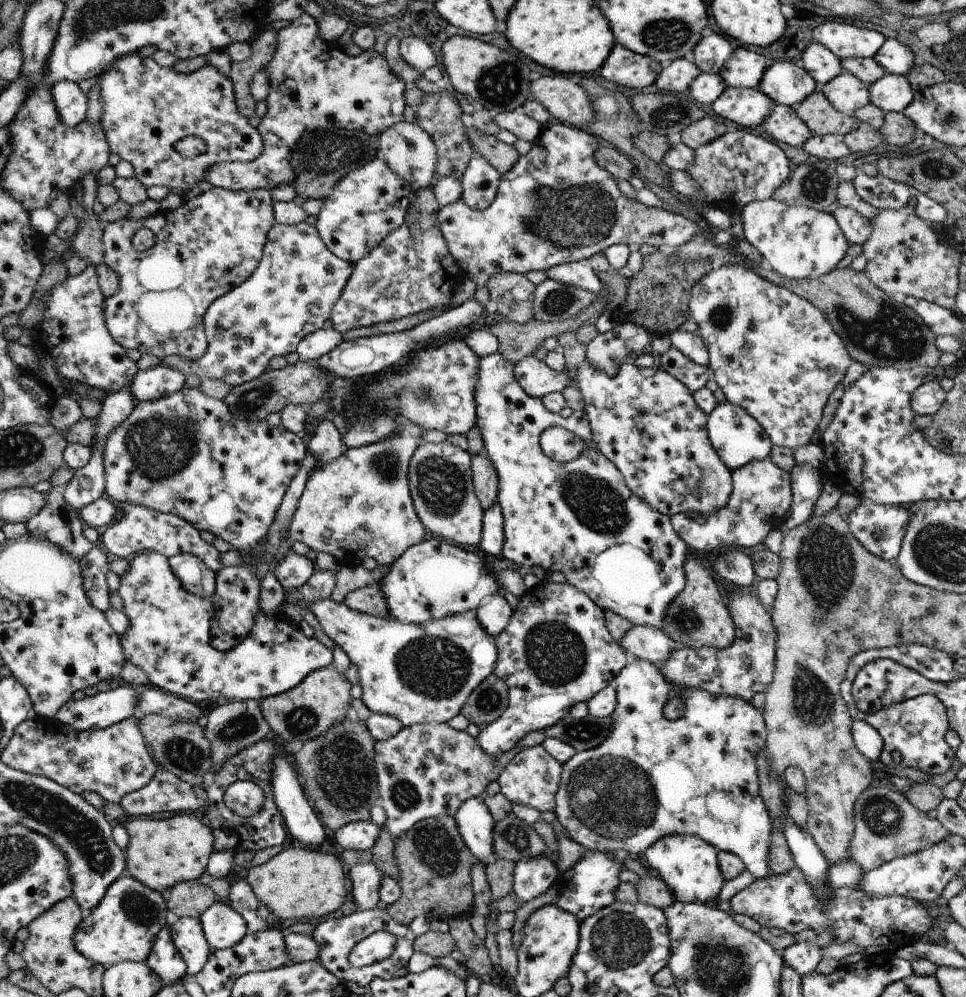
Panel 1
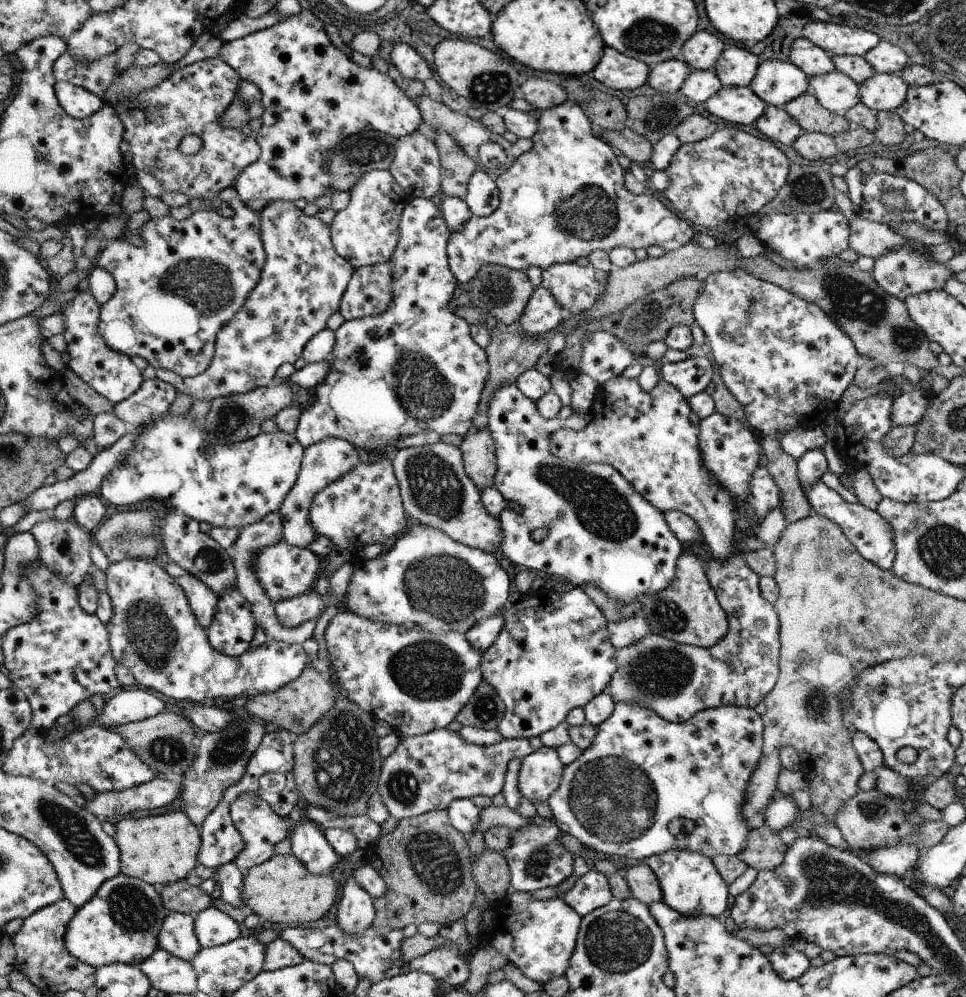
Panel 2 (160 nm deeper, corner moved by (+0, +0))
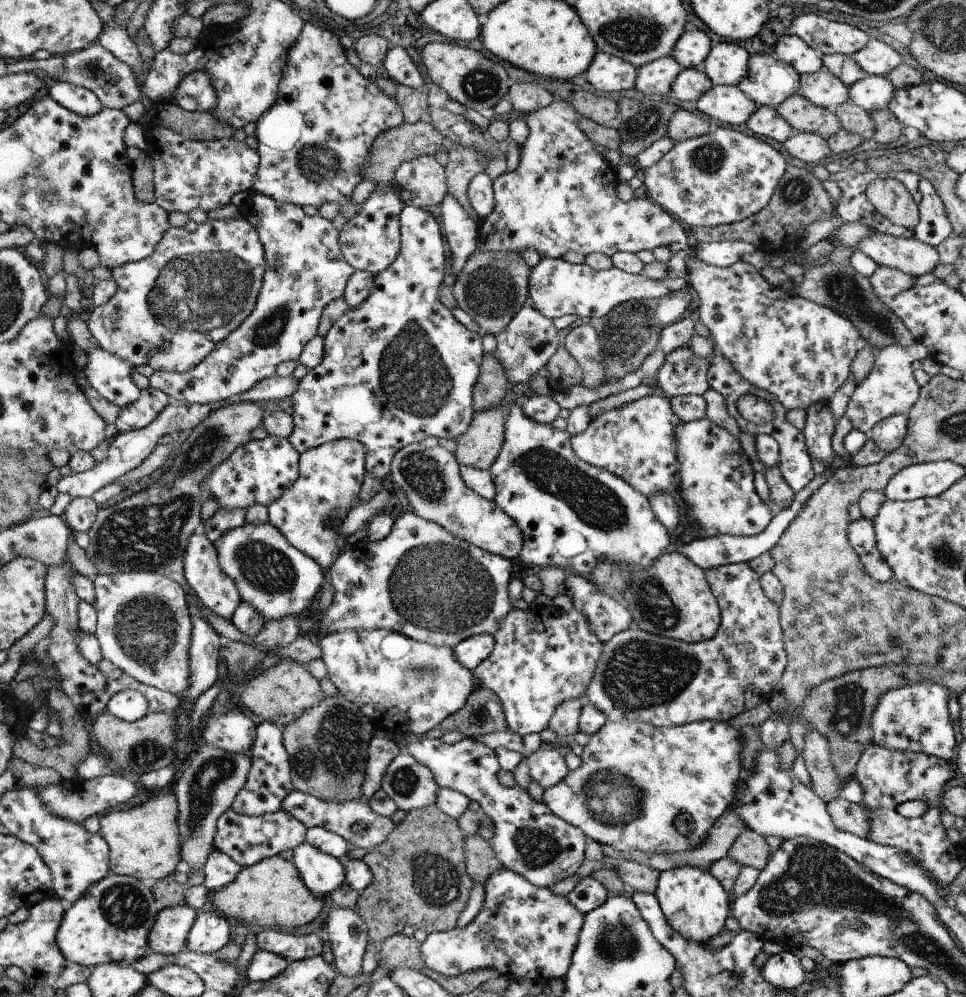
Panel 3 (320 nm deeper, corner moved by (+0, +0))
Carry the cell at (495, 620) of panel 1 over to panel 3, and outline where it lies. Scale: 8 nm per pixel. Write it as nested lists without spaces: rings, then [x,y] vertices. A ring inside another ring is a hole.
[[[480,633],[462,640],[456,647],[453,647],[453,653],[461,665],[473,671],[485,658],[490,656],[494,645],[493,635]]]

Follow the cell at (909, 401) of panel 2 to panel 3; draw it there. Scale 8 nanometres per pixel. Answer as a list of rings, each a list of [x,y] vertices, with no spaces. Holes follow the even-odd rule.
[[[898,413],[877,422],[869,432],[869,438],[883,451],[895,451],[904,440],[908,426],[908,415]]]

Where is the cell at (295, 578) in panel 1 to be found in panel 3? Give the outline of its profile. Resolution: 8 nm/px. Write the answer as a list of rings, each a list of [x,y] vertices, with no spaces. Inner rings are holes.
[[[269,521],[244,523],[216,540],[214,548],[220,568],[236,585],[242,603],[253,606],[266,621],[304,612],[322,588],[324,572],[313,559],[297,549],[278,527]]]

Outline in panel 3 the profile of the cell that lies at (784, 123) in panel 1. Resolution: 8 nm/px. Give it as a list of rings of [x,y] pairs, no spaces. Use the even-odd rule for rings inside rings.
[[[766,105],[758,107],[745,123],[748,130],[754,132],[756,136],[776,140],[780,144],[784,144],[792,135],[796,134],[796,130],[778,114],[775,108]]]

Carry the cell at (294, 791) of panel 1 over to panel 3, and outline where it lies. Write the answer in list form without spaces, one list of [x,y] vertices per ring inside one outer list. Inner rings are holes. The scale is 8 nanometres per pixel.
[[[306,842],[293,850],[291,860],[301,873],[306,888],[317,897],[332,894],[345,881],[343,864],[337,858],[323,853]]]

